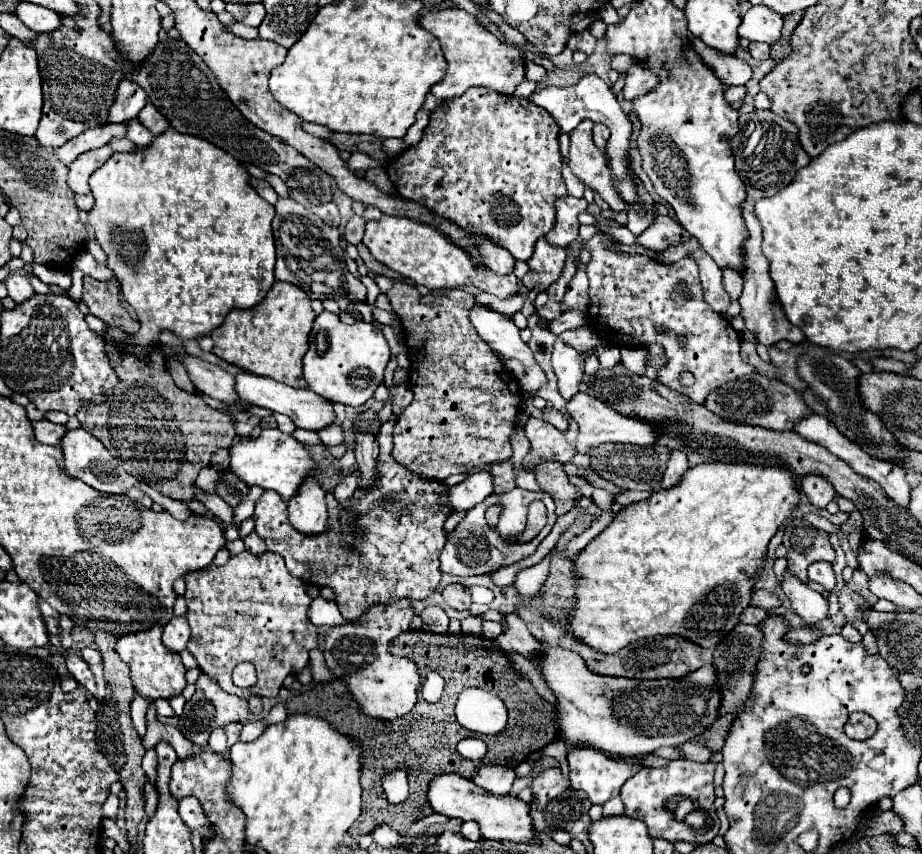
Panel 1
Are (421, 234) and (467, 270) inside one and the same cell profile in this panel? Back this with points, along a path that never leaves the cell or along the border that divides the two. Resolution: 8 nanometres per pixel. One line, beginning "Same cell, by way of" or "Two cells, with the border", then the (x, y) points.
Same cell, by way of (435, 248), (439, 256)

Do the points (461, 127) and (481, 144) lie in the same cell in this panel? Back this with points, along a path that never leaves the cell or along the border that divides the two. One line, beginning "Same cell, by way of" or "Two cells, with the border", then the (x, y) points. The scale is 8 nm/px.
Same cell, by way of (469, 136)

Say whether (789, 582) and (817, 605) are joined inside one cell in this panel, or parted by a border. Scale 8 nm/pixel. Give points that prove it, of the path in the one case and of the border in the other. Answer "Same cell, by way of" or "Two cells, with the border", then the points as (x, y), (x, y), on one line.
Same cell, by way of (803, 594)

